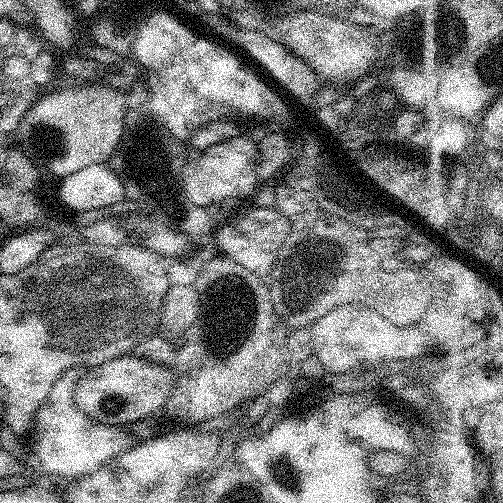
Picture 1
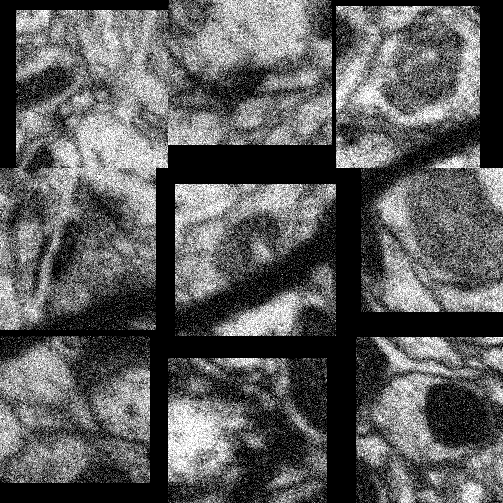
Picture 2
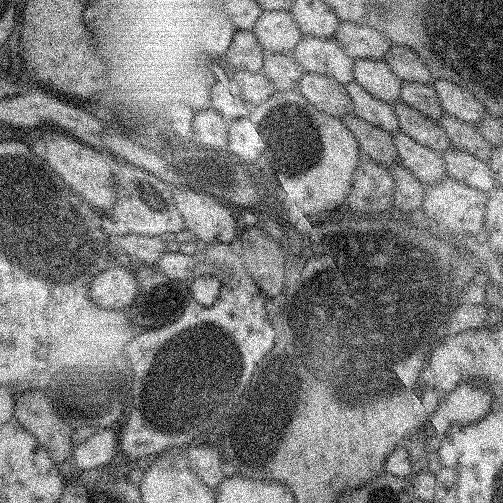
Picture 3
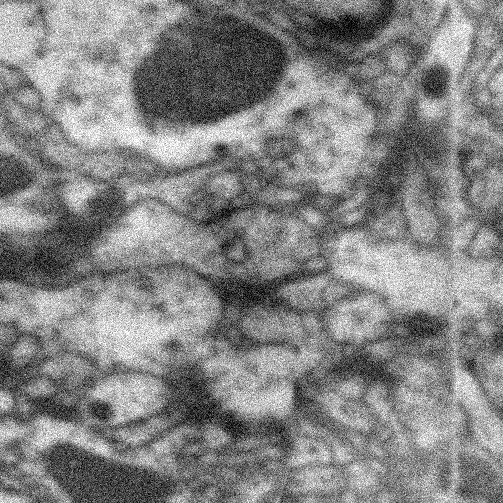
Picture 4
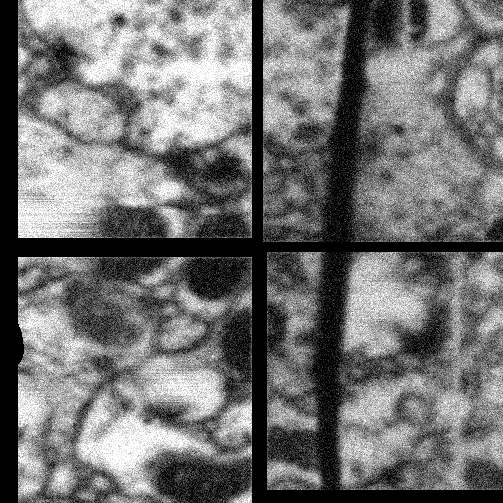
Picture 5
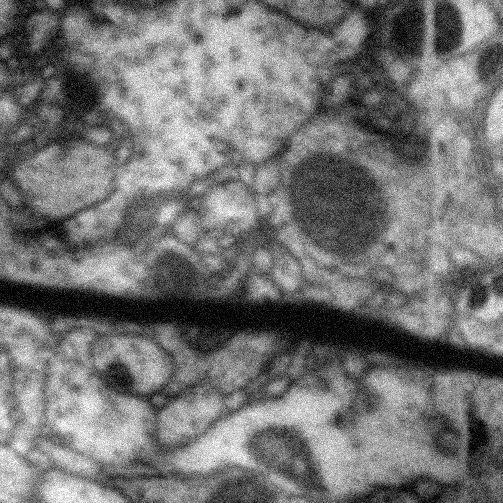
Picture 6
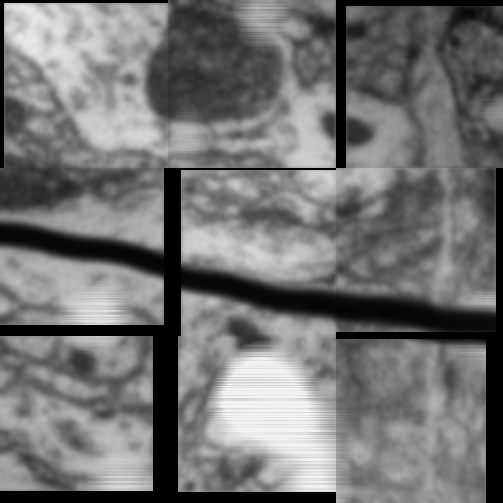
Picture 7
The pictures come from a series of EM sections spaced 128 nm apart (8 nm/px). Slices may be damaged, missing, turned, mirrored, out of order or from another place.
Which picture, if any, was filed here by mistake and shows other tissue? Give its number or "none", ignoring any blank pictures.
3

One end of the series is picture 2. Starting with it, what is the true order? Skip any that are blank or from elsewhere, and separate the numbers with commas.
2, 1, 6, 5, 4, 7

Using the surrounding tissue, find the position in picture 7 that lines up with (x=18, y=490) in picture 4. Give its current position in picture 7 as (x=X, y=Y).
(x=6, y=450)

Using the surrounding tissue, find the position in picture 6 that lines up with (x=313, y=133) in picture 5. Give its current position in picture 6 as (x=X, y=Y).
(x=270, y=149)

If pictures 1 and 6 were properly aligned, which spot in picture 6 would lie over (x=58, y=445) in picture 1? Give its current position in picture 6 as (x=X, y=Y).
(x=75, y=422)

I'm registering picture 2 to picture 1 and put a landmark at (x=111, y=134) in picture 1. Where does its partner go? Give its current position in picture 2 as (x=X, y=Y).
(x=384, y=392)

